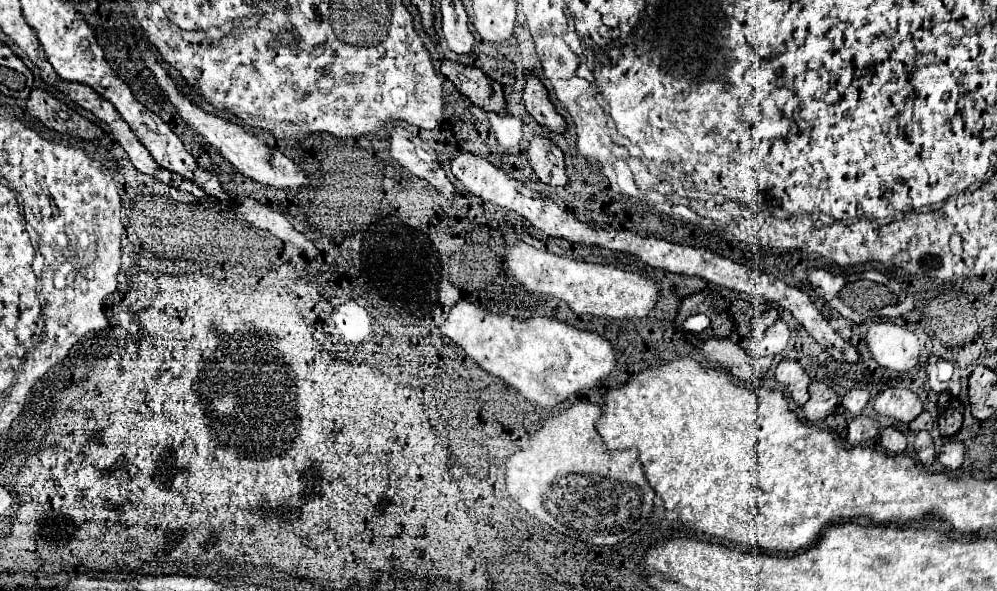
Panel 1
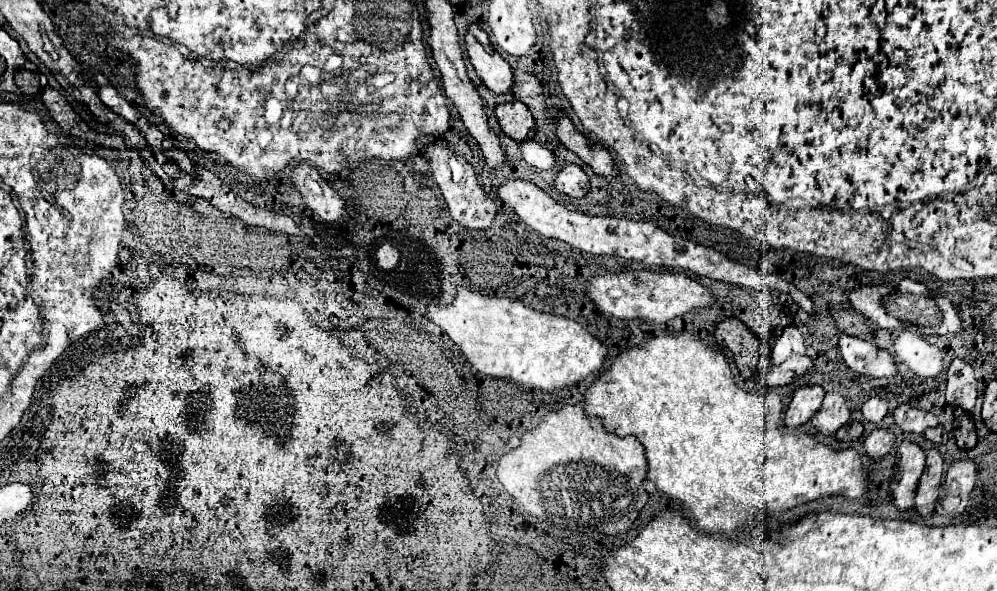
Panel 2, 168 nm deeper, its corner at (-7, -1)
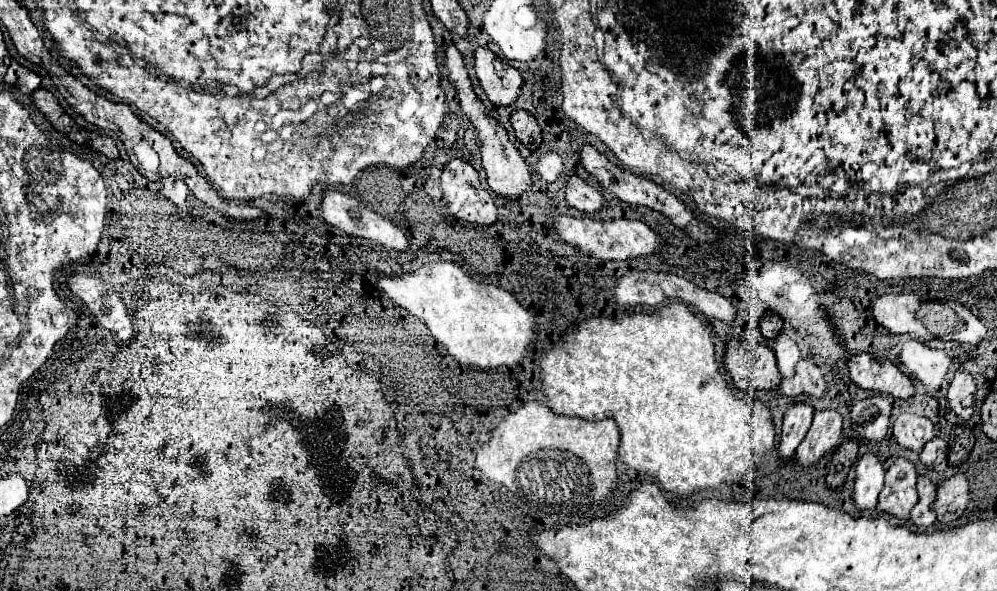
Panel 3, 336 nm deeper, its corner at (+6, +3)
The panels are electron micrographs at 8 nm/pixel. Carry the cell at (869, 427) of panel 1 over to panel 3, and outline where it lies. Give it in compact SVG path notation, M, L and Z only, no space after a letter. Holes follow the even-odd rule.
M875 453L863 455L855 463L855 487L853 503L859 511L871 511L879 505L879 493L883 489L885 469Z

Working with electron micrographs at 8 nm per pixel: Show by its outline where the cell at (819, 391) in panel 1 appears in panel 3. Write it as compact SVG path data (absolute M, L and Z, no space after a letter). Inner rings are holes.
M837 411L815 413L813 425L797 449L797 463L803 469L815 467L825 455L831 455L841 439L843 419Z

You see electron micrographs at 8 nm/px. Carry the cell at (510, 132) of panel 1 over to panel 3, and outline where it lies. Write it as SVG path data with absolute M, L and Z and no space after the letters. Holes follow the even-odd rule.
M545 153L545 155L539 157L539 161L535 165L535 171L545 181L557 181L565 173L563 159L559 155L555 155L555 153Z

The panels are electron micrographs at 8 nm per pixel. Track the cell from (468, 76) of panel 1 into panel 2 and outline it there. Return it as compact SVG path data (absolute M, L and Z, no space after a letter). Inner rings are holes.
M520 101L514 103L504 103L494 107L494 115L506 135L510 135L516 141L522 139L532 139L536 133L536 121L530 115L528 107Z

